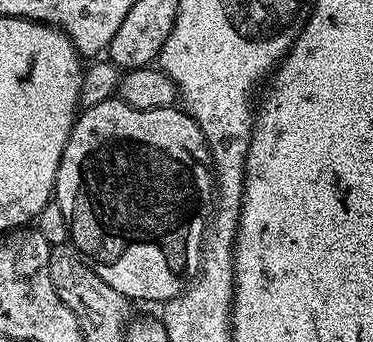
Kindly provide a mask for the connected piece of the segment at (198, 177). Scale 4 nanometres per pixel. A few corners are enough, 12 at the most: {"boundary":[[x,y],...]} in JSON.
{"boundary":[[180,107],[84,109],[53,194],[126,300],[197,279],[215,200]]}

